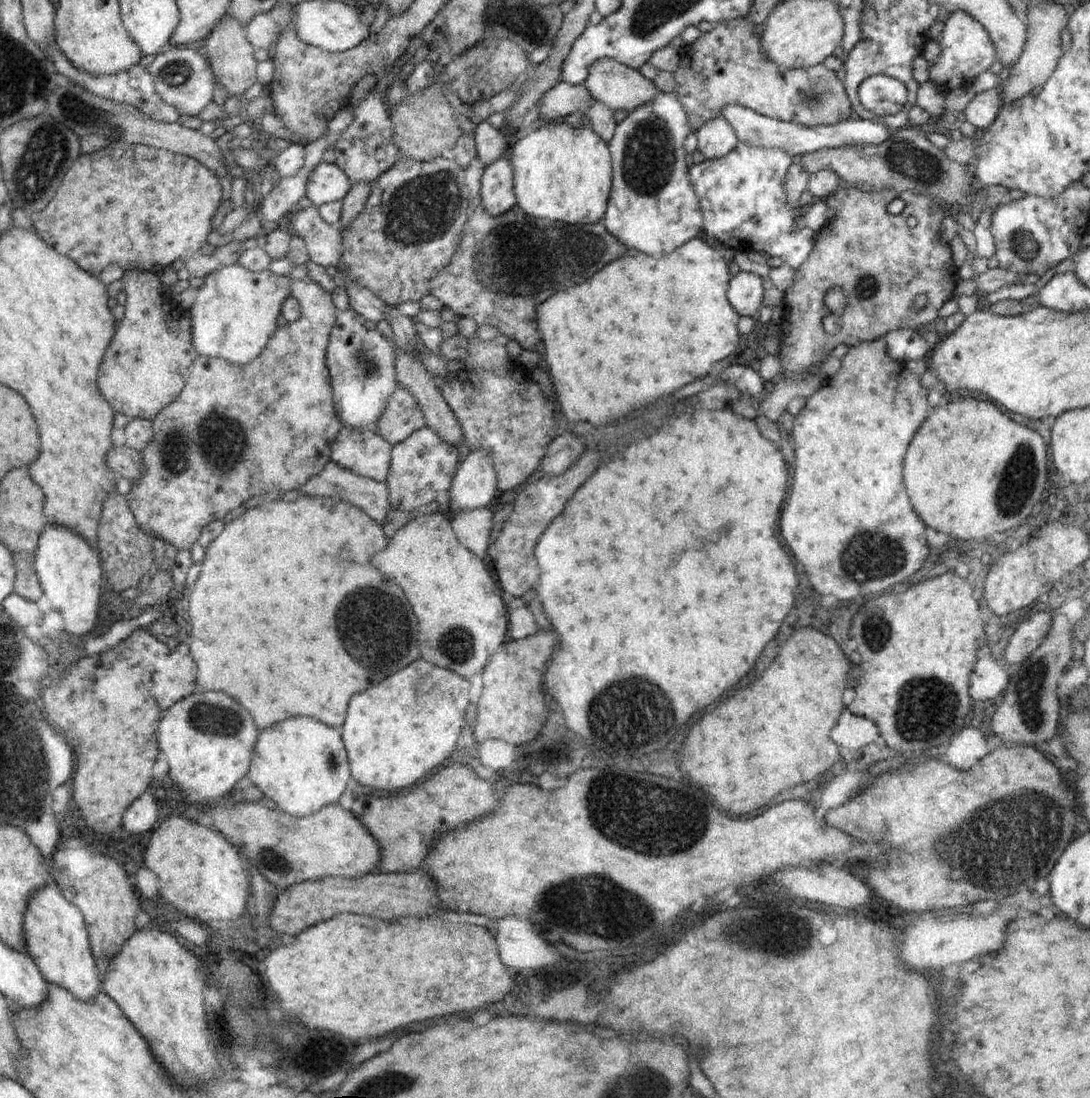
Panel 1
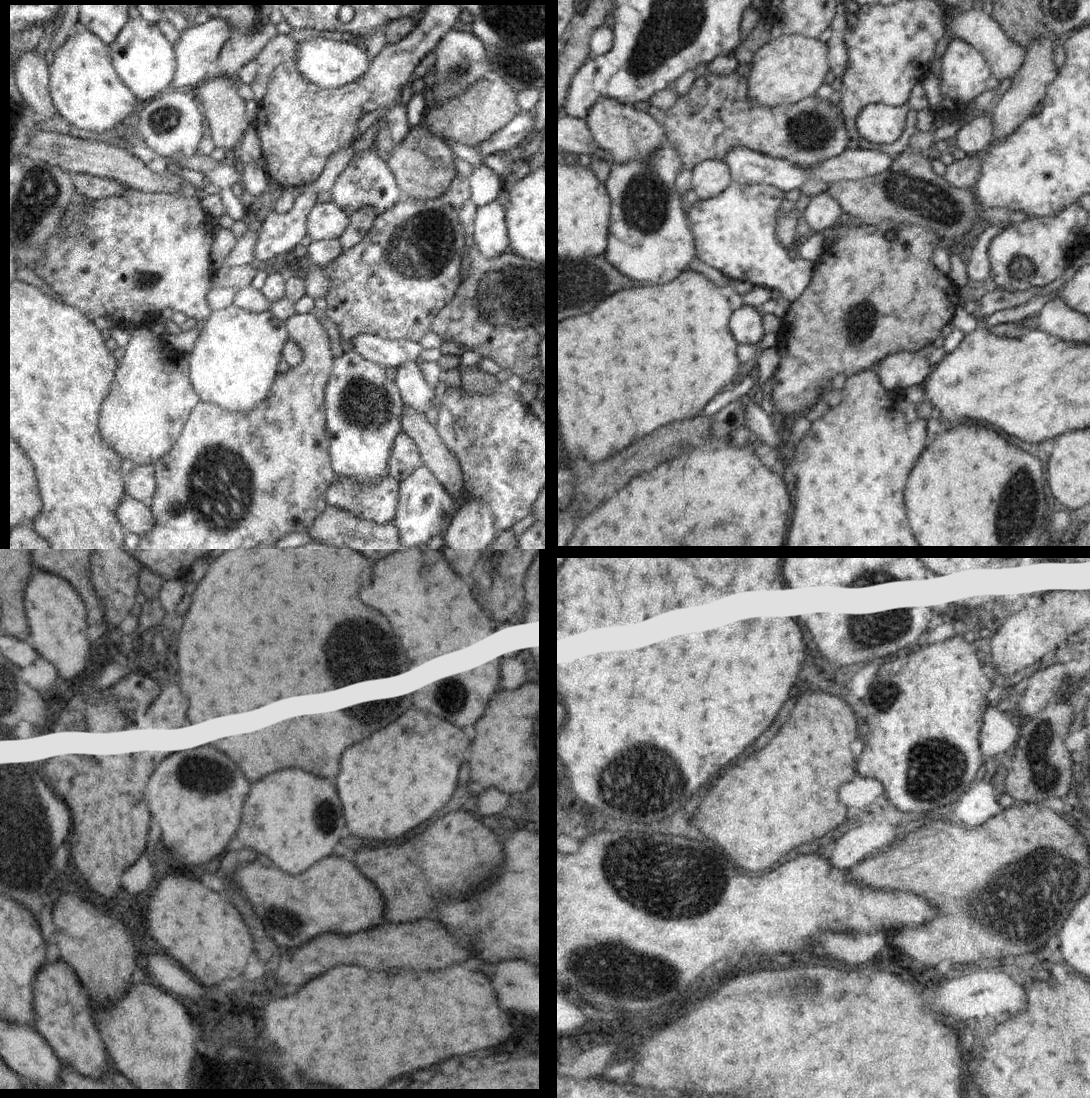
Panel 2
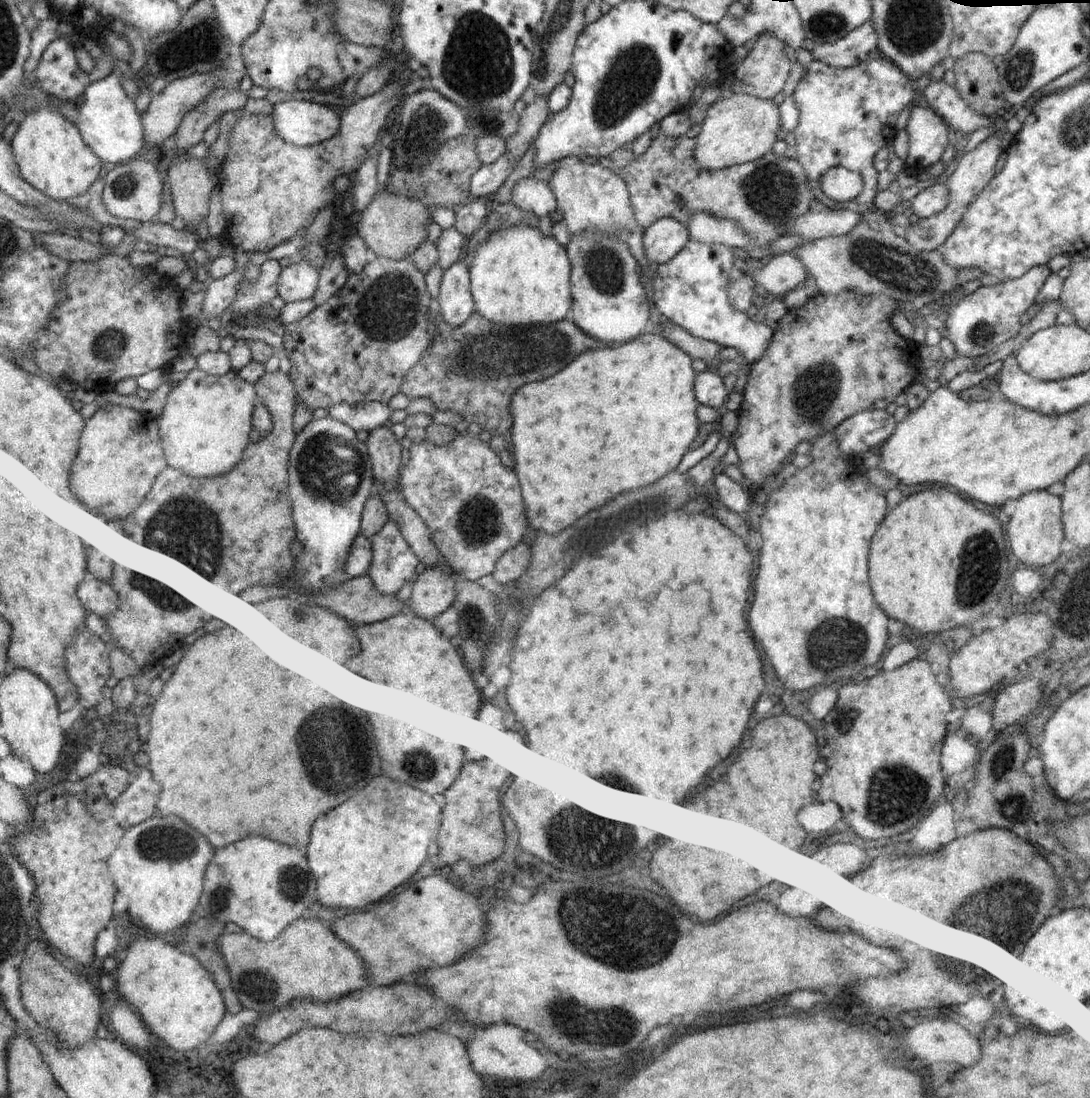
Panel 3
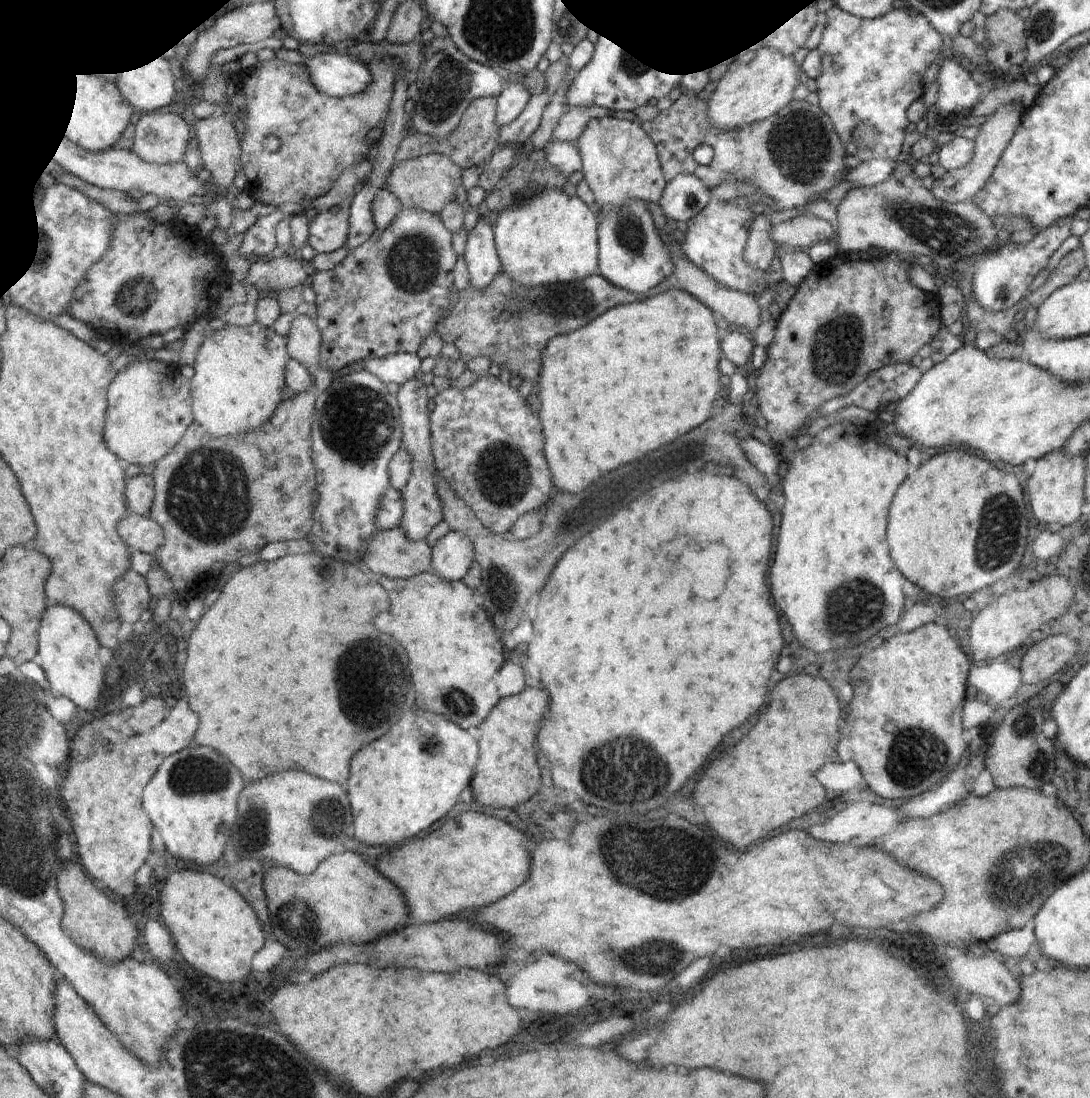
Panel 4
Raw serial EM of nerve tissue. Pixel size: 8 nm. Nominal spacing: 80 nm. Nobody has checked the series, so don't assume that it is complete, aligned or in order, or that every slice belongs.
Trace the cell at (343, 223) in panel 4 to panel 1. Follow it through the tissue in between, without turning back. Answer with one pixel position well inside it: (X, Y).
(328, 184)

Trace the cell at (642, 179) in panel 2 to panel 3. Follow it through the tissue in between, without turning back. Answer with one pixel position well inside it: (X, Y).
(607, 298)

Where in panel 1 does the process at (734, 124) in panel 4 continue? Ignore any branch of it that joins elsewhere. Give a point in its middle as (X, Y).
(801, 33)

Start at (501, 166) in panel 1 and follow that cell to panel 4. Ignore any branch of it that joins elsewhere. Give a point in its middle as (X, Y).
(482, 262)

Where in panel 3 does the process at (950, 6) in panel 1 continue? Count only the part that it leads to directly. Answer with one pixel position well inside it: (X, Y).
(945, 100)

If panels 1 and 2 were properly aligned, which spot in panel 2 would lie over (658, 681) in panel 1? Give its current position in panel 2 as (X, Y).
(669, 744)

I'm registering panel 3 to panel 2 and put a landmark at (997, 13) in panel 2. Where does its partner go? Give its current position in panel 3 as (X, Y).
(958, 78)

